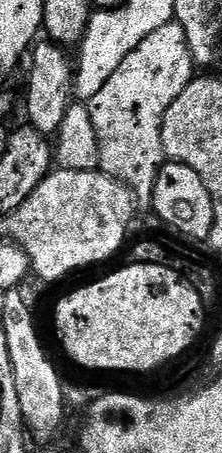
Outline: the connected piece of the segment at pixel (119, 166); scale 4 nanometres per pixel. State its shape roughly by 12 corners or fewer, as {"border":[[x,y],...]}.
{"border":[[174,20],[87,103],[99,168],[152,207],[163,116],[194,77]]}

